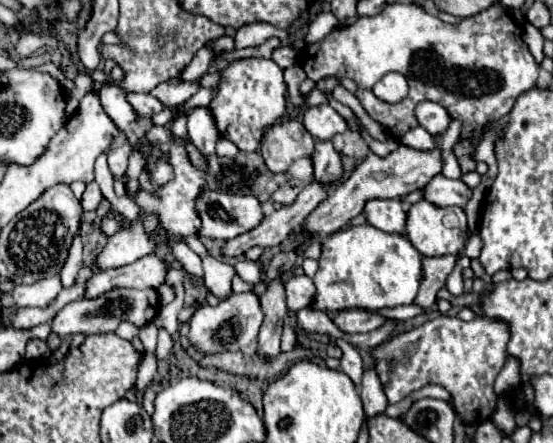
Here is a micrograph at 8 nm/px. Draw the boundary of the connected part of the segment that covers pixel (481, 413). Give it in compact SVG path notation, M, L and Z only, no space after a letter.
M439 315L407 333L393 335L375 347L371 357L389 403L399 403L427 383L435 383L451 393L449 405L461 417L463 425L479 425L495 413L497 395L493 383L507 361L507 341L509 333L503 321L475 317L465 323L457 317Z

